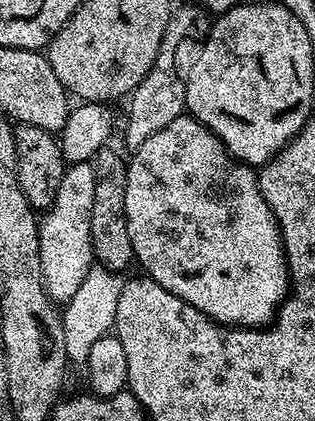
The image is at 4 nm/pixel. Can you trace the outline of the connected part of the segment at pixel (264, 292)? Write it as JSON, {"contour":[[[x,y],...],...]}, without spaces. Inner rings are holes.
{"contour":[[[190,115],[161,127],[130,156],[125,219],[135,261],[143,264],[142,272],[218,325],[258,329],[272,324],[289,292],[289,274],[279,220],[261,195],[258,172],[238,161],[212,129]]]}

